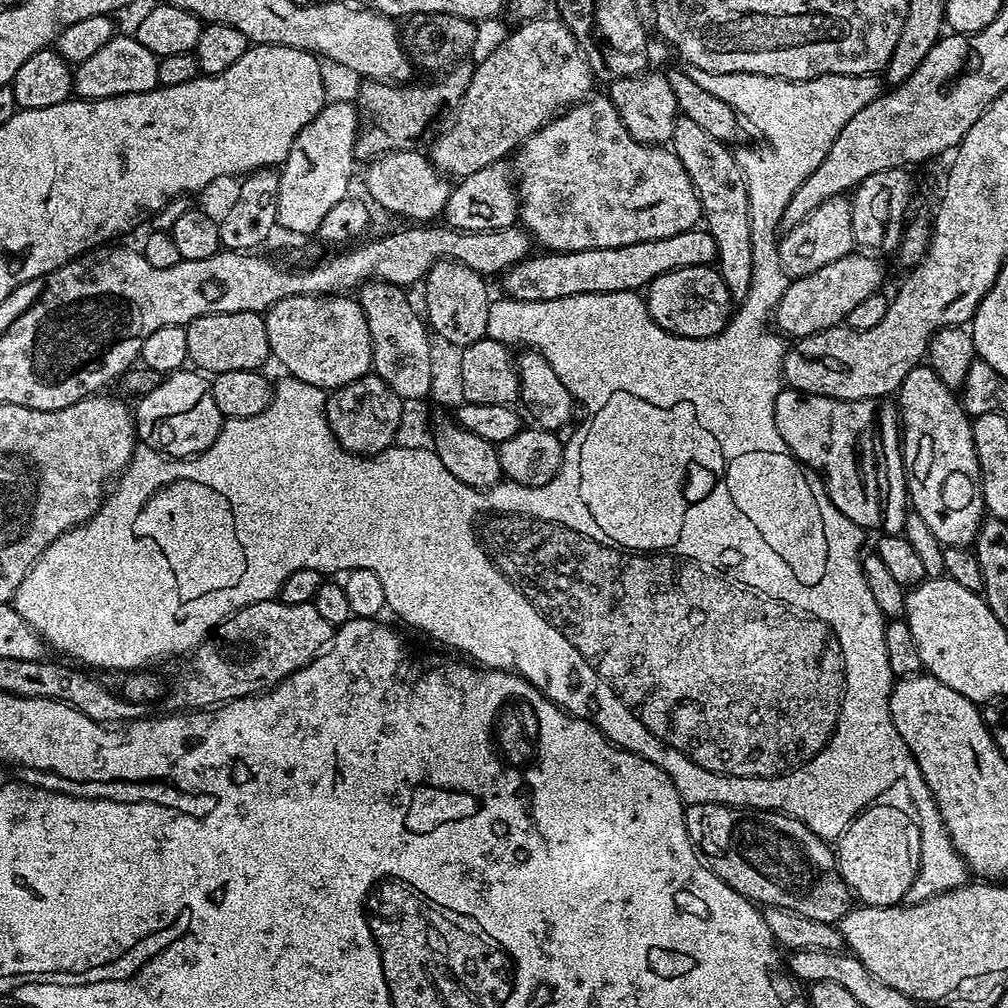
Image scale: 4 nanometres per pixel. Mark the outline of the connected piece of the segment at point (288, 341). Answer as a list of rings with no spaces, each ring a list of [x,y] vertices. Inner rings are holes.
[[[348,294],[334,296],[287,296],[263,313],[266,322],[266,338],[270,338],[271,359],[285,368],[287,375],[315,388],[331,390],[341,388],[372,372],[372,347],[370,326],[366,326],[366,314],[362,314],[359,299]]]

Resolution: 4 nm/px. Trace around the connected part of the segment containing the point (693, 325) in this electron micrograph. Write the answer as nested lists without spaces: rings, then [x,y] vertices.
[[[707,264],[663,272],[648,285],[646,303],[650,318],[654,318],[662,330],[690,338],[706,338],[718,334],[728,325],[734,312],[734,301],[726,282],[715,267]]]

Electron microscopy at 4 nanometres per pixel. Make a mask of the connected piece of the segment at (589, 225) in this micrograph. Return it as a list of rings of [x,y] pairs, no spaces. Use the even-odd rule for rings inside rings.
[[[596,94],[555,116],[549,124],[545,124],[514,153],[514,183],[518,193],[518,220],[525,232],[533,241],[541,245],[541,249],[549,252],[573,252],[574,250],[594,250],[595,248],[613,248],[614,246],[630,246],[634,242],[650,242],[654,238],[670,238],[670,234],[682,234],[686,230],[697,227],[702,220],[700,199],[686,174],[682,170],[682,162],[672,153],[671,147],[654,144],[639,144],[626,130],[616,107],[607,95]]]

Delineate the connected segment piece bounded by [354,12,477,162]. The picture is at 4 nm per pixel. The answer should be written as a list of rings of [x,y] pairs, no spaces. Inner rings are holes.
[[[422,14],[407,17],[402,24],[404,50],[417,65],[424,68],[448,68],[448,76],[433,84],[383,84],[377,80],[364,80],[360,93],[354,97],[363,119],[372,120],[359,129],[356,138],[356,158],[371,162],[386,152],[407,152],[420,146],[435,116],[443,112],[455,113],[460,99],[472,80],[473,61],[464,60],[476,44],[477,25],[466,18],[450,14]],[[452,60],[460,60],[452,64]],[[368,119],[368,120],[367,120]],[[364,160],[364,161],[363,161]]]

